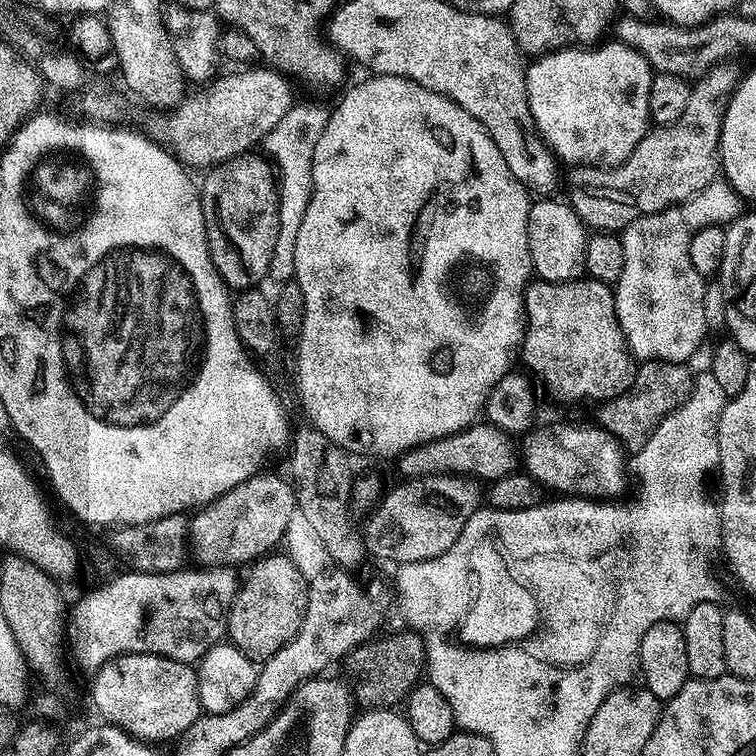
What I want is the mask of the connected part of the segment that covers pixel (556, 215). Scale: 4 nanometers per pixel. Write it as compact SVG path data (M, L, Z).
M540 198L533 203L528 219L528 245L533 273L546 282L565 284L585 275L584 263L590 232L571 203L552 199L556 198Z

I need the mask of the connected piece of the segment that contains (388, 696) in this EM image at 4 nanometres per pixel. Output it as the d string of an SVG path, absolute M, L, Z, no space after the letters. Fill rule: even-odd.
M403 630L397 636L373 638L367 644L359 644L346 657L346 665L356 679L354 683L355 697L373 708L395 709L403 705L412 693L412 689L421 683L428 663L428 650L419 632ZM381 639L381 640L380 640ZM400 704L400 705L396 705Z

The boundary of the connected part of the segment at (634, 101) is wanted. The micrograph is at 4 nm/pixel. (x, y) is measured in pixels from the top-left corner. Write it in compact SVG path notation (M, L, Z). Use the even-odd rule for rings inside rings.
M619 42L611 43L569 46L561 48L559 52L549 52L533 59L536 61L529 63L524 73L528 109L536 123L537 133L552 149L552 155L563 163L565 160L568 166L615 168L630 158L634 146L638 146L638 142L642 142L650 130L648 103L654 69L648 65L646 58L642 58L642 54L638 54L638 50Z

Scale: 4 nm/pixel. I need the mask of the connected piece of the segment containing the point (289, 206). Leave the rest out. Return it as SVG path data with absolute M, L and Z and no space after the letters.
M293 103L291 110L266 134L262 148L268 151L267 159L274 165L280 189L280 225L278 226L278 242L274 246L274 258L270 262L270 276L274 281L288 280L295 277L294 244L298 242L298 228L302 226L302 216L306 214L306 206L310 206L312 197L312 159L314 146L318 146L318 138L322 130L328 128L329 109L320 104Z

